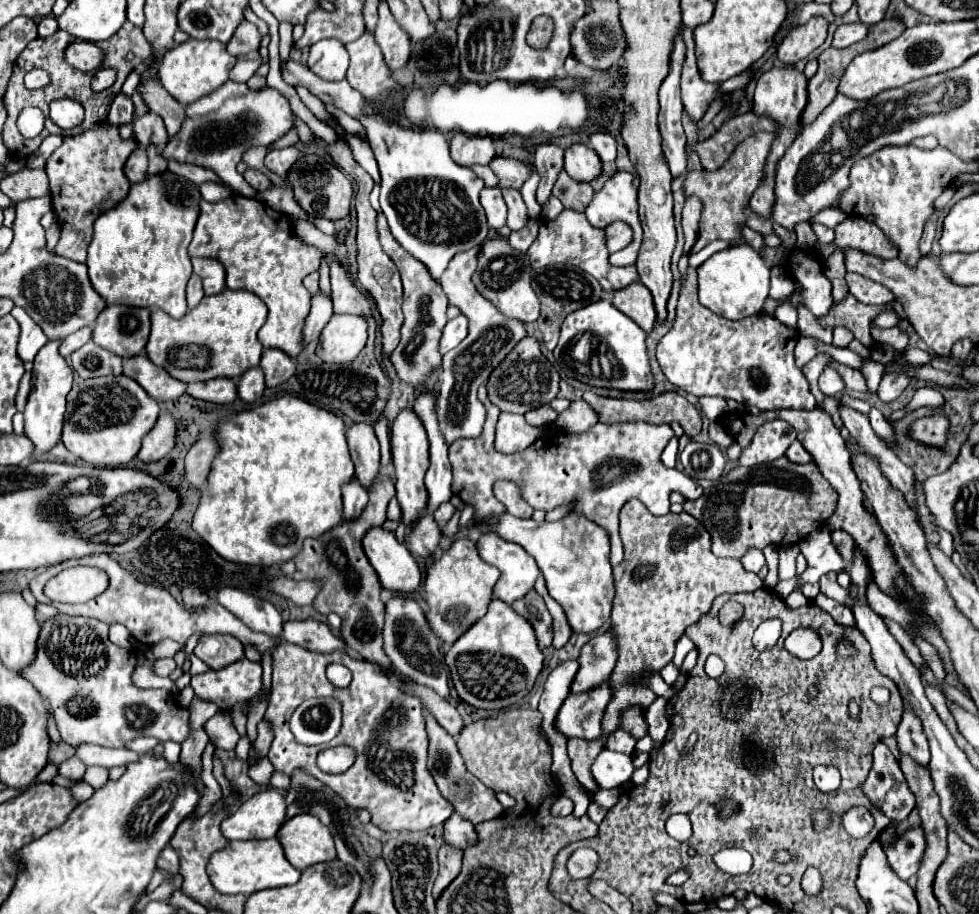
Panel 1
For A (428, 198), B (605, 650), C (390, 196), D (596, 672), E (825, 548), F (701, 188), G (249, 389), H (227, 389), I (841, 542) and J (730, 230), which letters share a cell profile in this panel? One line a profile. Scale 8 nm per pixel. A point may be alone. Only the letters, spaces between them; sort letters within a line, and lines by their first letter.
A C
B D
E
F J
G
H
I

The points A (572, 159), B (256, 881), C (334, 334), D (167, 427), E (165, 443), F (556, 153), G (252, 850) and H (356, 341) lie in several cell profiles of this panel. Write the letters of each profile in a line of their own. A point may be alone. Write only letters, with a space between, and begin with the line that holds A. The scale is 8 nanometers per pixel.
A
B G
C H
D E
F

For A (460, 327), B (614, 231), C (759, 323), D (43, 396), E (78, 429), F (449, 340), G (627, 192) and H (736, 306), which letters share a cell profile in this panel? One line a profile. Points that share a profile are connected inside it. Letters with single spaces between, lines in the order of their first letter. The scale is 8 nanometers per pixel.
A F
B
C
D
E
G
H

